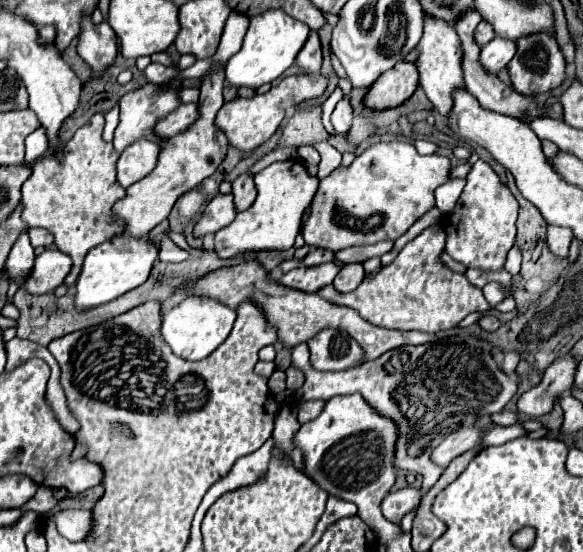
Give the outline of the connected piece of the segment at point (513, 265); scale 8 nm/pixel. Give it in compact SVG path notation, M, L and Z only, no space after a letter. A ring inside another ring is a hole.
M514 244L514 246L512 246L512 250L510 250L510 252L508 252L508 256L506 256L504 270L506 270L506 272L510 272L512 276L516 276L516 274L520 272L520 258L522 258L520 248Z

